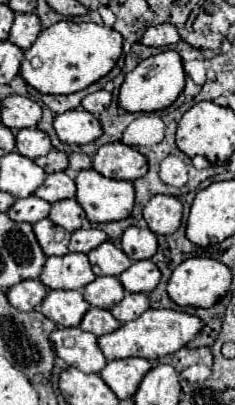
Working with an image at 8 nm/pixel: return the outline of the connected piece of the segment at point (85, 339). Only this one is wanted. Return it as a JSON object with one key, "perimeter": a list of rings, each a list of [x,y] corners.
{"perimeter":[[[57,327],[49,339],[57,357],[83,373],[97,373],[107,363],[97,345],[97,337],[93,333],[81,331],[79,327]]]}

